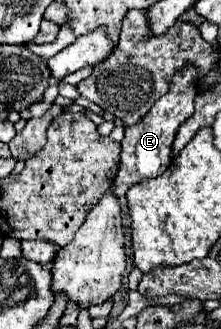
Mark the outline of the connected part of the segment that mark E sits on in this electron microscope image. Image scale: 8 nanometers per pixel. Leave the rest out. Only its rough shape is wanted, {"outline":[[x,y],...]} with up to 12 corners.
{"outline":[[196,69],[124,129],[114,195],[162,175],[178,127],[192,117]]}

